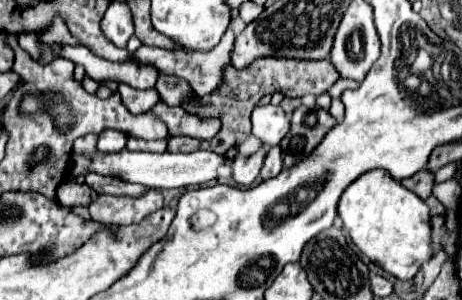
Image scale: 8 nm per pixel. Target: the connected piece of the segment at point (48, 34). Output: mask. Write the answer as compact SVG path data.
M54 17L52 25L46 31L38 33L38 39L46 45L52 45L52 43L62 43L62 45L72 45L72 47L80 45L74 37L70 37L70 31L68 31L68 27L64 25L64 21L60 17Z

